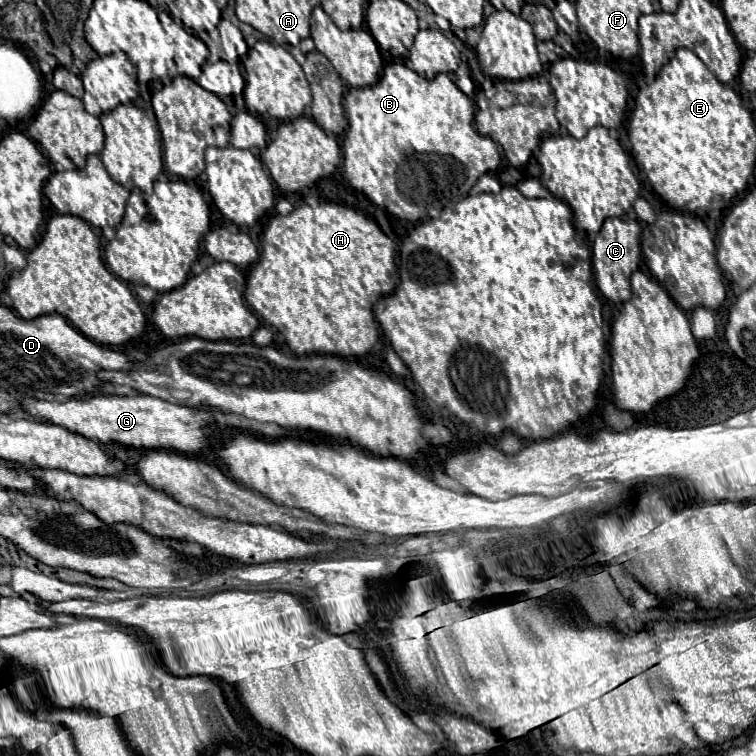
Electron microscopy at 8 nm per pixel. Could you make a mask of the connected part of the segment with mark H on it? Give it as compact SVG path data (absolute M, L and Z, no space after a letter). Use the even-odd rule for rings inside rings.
M324 200L317 204L318 207L302 204L288 215L275 215L270 219L262 239L262 255L250 271L244 297L260 317L286 337L286 343L296 355L364 355L378 339L378 323L372 307L380 297L384 297L384 293L392 293L396 285L396 245L388 235L384 235L374 219L368 219L360 211Z

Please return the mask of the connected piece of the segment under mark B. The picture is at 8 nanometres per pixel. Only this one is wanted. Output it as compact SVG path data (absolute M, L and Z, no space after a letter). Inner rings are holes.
M390 63L378 83L350 89L342 105L350 123L342 143L346 179L356 191L398 219L426 219L430 207L442 209L464 199L480 175L496 171L500 165L502 157L498 145L490 137L478 133L474 125L474 101L464 95L446 73L438 73L428 81L404 63Z

